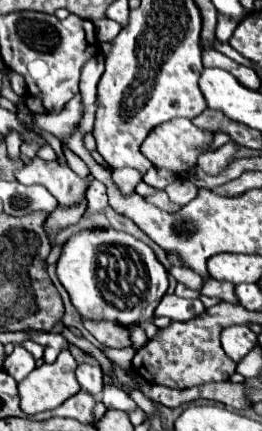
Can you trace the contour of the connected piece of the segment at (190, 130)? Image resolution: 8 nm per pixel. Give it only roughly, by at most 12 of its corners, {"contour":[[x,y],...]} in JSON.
{"contour":[[189,118],[155,126],[141,144],[153,166],[189,178],[213,144]]}

